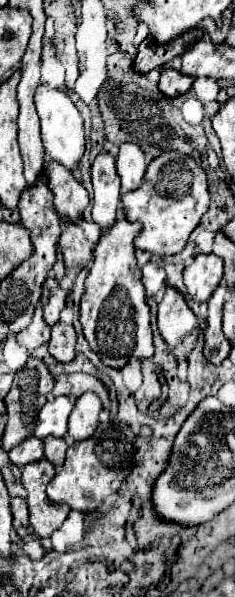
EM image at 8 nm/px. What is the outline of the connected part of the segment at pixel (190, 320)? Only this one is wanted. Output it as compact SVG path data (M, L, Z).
M167 285L159 303L157 327L177 359L189 355L197 341L197 317L187 307L185 297L171 285Z

